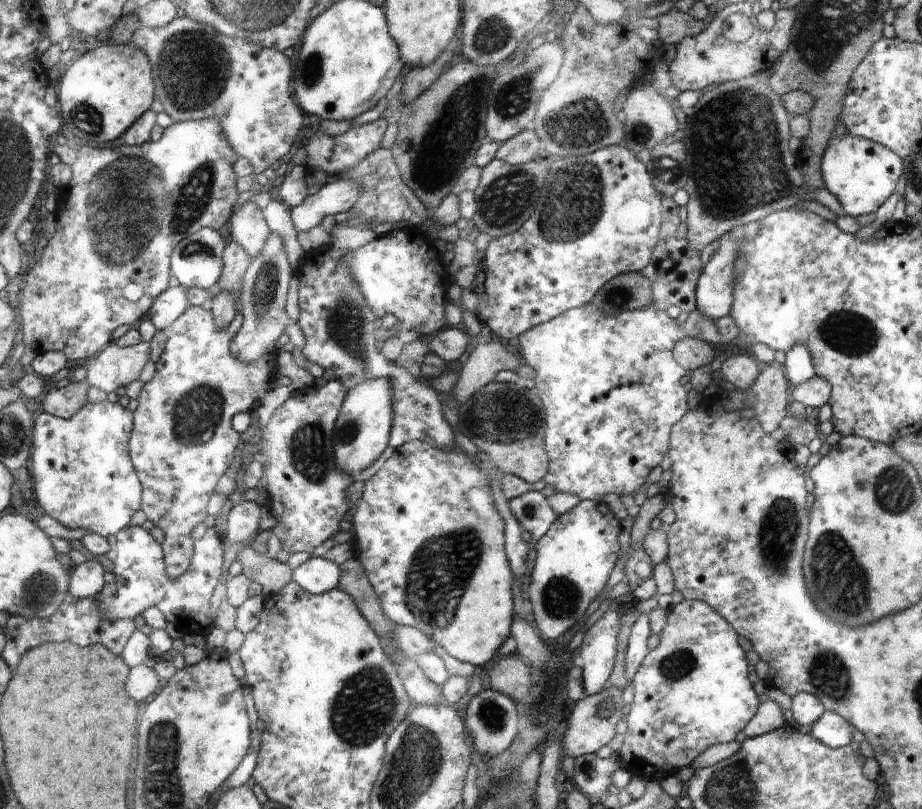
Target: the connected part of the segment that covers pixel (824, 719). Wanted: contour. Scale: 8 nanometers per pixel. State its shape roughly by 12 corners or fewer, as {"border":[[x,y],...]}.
{"border":[[825,710],[810,734],[831,749],[848,747],[852,726]]}

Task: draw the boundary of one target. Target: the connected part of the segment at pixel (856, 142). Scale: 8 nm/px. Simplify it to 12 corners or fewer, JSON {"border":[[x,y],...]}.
{"border":[[832,135],[824,188],[846,215],[901,193],[902,159],[866,137]]}

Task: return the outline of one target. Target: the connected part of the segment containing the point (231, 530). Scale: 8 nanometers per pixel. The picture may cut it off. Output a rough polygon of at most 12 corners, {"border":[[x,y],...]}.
{"border":[[244,501],[228,516],[227,544],[253,543],[265,509]]}

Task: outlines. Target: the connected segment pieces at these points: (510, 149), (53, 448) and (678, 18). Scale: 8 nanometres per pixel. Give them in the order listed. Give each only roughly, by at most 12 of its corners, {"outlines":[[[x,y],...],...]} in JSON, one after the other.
{"outlines":[[[534,130],[499,144],[495,158],[518,164],[534,160],[542,144]],[[89,402],[37,414],[41,505],[104,537],[130,527],[145,485],[135,412]],[[676,8],[656,16],[663,44],[696,36],[706,23]]]}

